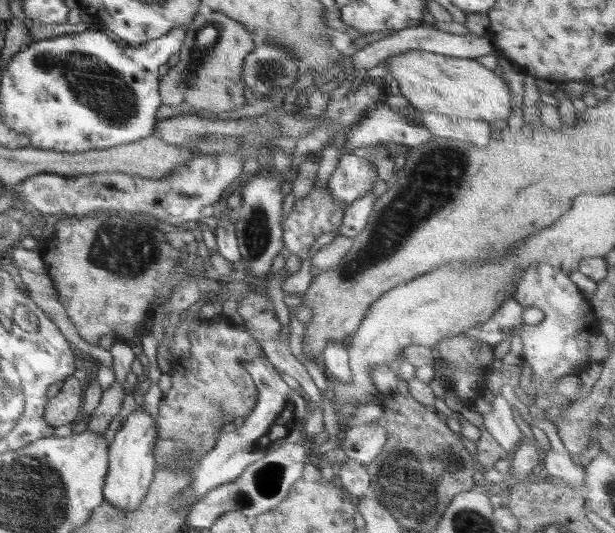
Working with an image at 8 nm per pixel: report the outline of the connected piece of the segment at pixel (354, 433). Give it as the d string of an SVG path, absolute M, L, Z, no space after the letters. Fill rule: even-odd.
M379 422L344 427L345 438L340 447L347 457L370 464L381 453L386 441L386 431Z

